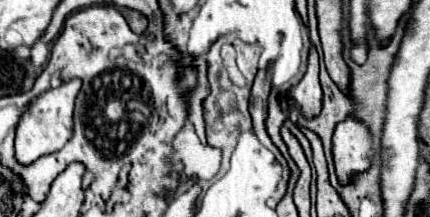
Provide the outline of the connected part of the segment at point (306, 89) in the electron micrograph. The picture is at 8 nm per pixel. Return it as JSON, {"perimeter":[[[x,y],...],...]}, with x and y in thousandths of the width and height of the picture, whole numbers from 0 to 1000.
{"perimeter":[[[723,226],[714,336],[691,401],[677,410],[686,456],[686,502],[709,539],[733,539],[747,512],[747,392],[742,392],[742,263],[737,235]]]}

